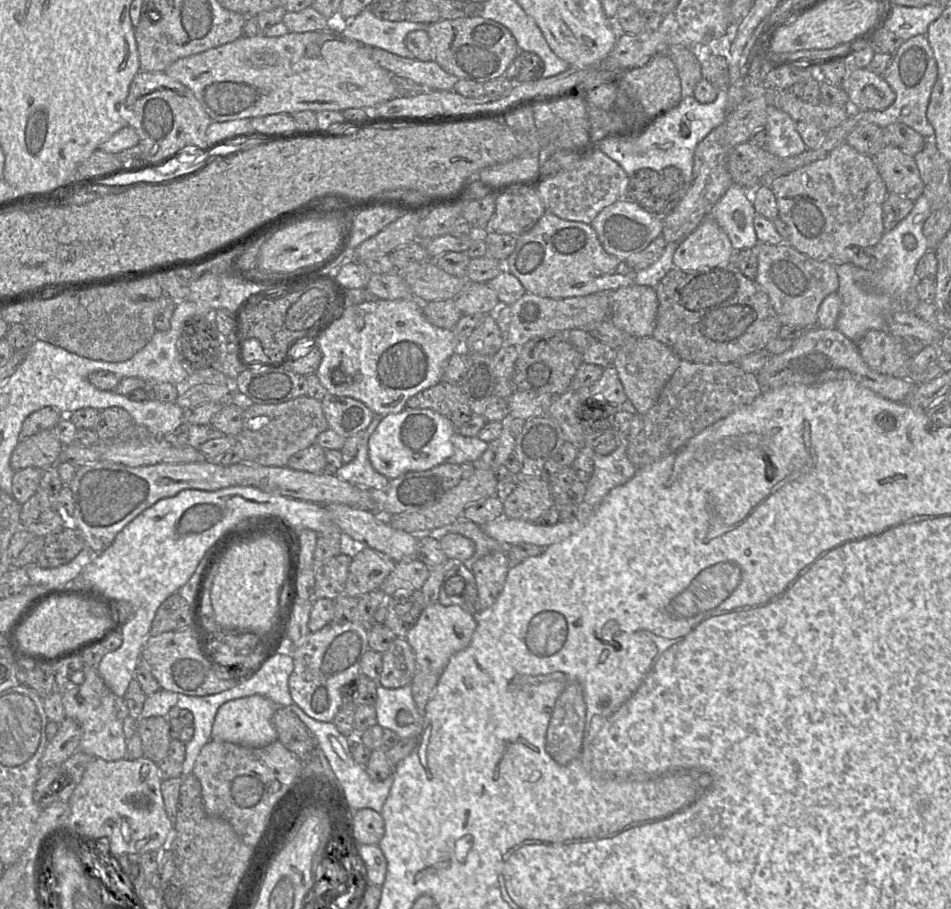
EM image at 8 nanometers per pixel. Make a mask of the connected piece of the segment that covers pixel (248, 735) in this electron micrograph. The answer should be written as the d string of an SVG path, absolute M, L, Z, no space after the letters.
M258 694L227 701L219 707L216 713L211 739L243 746L264 747L278 740L272 723L275 710L276 706L271 700Z

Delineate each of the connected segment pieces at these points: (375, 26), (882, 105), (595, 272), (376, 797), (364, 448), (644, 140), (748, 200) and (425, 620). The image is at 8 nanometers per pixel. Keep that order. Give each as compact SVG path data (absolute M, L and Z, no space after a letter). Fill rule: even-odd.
M365 8L359 15L344 20L338 11L327 19L327 28L344 37L356 40L365 46L383 49L392 54L414 58L405 44L408 33L426 30L427 24L402 21L387 21L377 18L370 8Z
M851 67L847 94L853 110L885 110L895 101L896 94L889 83L866 67Z
M547 210L529 230L517 236L513 253L505 260L504 269L514 275L526 292L551 299L581 297L598 292L611 292L634 284L636 271L625 261L607 253L590 224L564 220Z
M294 702L286 707L297 714L315 738L316 744L322 749L339 783L338 788L348 807L353 810L353 813L362 808L370 808L380 813L393 782L393 770L391 774L382 781L371 780L365 770L365 766L361 766L353 759L350 752L350 740L339 733L332 722L321 722L311 718Z
M375 415L372 422L363 431L363 437L354 459L349 463L343 464L335 472L340 479L360 488L382 488L388 484L389 479L373 468L368 454L370 436L383 417Z
M744 79L737 80L728 92L718 90L716 99L710 103L699 103L693 96L686 96L675 107L651 120L643 134L636 137L609 135L596 144L596 149L619 164L629 177L640 169L662 172L666 167L676 167L683 173L684 184L688 186L698 143L726 120L729 99L731 109L735 110L745 97Z
M733 182L706 218L714 219L728 235L736 251L752 249L759 240L754 228L756 211L752 193Z
M439 602L427 605L406 635L406 641L415 654L418 669L443 671L450 657L470 644L476 627L477 616L457 605L444 606Z

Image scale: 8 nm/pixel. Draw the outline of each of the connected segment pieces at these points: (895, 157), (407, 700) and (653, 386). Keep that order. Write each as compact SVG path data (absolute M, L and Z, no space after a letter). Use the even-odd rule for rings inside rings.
M888 144L872 158L889 193L913 201L923 194L923 182L914 157Z
M377 685L374 704L377 724L394 731L400 738L418 737L423 718L413 700L411 685L385 688Z
M653 337L636 338L615 349L613 366L617 370L627 399L639 415L644 415L657 401L662 389L677 370L681 358Z

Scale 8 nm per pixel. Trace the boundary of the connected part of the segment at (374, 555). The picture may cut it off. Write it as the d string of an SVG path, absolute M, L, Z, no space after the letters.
M368 547L352 548L344 593L357 597L379 589L384 579L394 569L394 562L387 555Z

